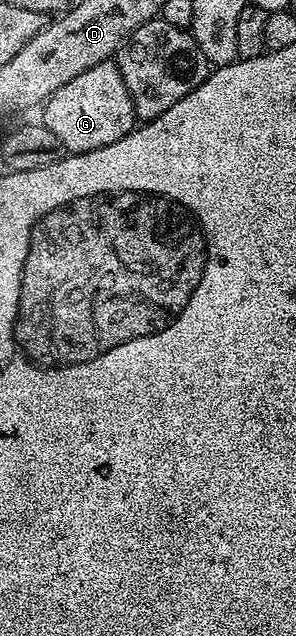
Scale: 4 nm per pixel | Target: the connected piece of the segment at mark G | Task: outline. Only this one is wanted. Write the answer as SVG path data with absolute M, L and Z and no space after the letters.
M116 61L100 62L87 72L79 72L75 80L67 80L63 88L56 90L43 104L43 125L59 136L62 151L71 154L86 154L95 148L107 148L115 140L123 140L134 130L138 121L133 111L131 92L119 72Z

